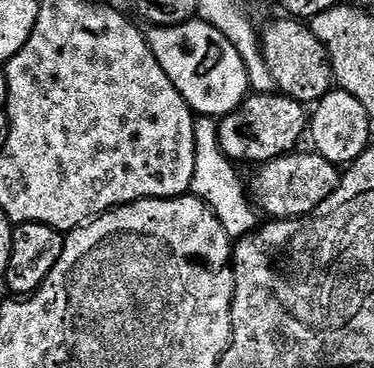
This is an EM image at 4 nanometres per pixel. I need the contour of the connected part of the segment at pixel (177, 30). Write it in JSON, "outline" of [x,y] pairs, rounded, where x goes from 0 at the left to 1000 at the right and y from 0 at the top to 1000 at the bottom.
{"outline":[[[521,52],[489,65],[404,71],[390,92],[417,166],[521,310],[596,318],[658,269],[668,231],[652,166],[631,128],[561,65]]]}

